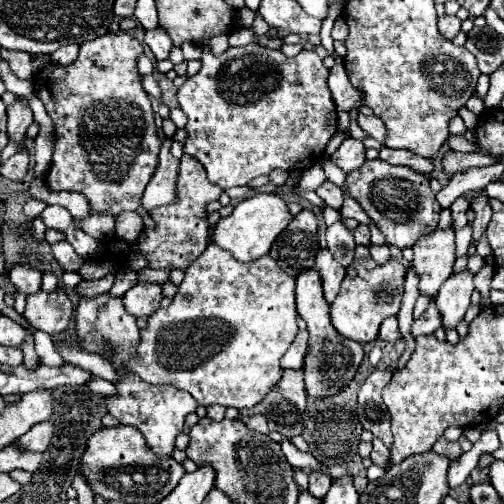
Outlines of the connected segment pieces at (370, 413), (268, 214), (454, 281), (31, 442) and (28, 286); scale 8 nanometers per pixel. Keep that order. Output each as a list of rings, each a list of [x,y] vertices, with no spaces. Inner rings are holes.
[[[374,370],[358,392],[358,408],[356,408],[364,430],[372,432],[388,448],[392,446],[392,432],[390,432],[388,410],[384,408],[384,402],[382,402],[382,390],[390,378],[392,378],[392,372]]]
[[[254,194],[242,202],[238,202],[228,218],[222,218],[216,228],[212,230],[212,242],[226,248],[236,260],[248,262],[256,260],[264,254],[268,254],[272,242],[276,236],[292,222],[292,214],[288,210],[288,204],[278,194]]]
[[[470,270],[454,272],[442,286],[436,296],[436,306],[442,312],[444,326],[456,326],[470,306],[470,294],[474,292],[474,274]]]
[[[40,422],[36,426],[30,428],[30,432],[26,436],[22,436],[22,440],[18,440],[22,450],[32,450],[32,452],[44,452],[54,436],[54,424],[52,422]]]
[[[16,264],[10,270],[10,282],[16,286],[16,290],[24,290],[26,294],[40,290],[40,278],[42,278],[42,272],[26,264]]]

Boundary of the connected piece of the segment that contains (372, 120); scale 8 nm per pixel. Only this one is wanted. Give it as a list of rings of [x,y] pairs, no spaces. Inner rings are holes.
[[[358,112],[356,122],[366,134],[370,134],[380,144],[384,144],[384,124],[382,124],[382,120],[378,116],[362,116],[362,112]]]

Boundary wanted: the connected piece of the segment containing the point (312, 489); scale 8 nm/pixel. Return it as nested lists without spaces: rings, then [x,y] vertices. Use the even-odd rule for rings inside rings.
[[[310,472],[308,492],[310,492],[314,498],[318,498],[318,500],[322,502],[324,496],[326,496],[326,492],[328,492],[328,488],[330,488],[330,478],[328,478],[328,476],[324,476],[324,474],[320,474],[320,472]]]

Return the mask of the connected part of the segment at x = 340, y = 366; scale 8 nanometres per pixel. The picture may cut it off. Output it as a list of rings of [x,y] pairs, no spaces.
[[[308,270],[296,278],[296,306],[298,306],[298,314],[306,320],[308,332],[310,332],[308,352],[304,358],[306,392],[312,398],[336,396],[342,388],[346,388],[354,380],[356,370],[364,358],[364,348],[362,344],[340,336],[336,328],[330,324],[330,312],[328,312],[330,306],[324,300],[322,282],[320,282],[318,272]]]

